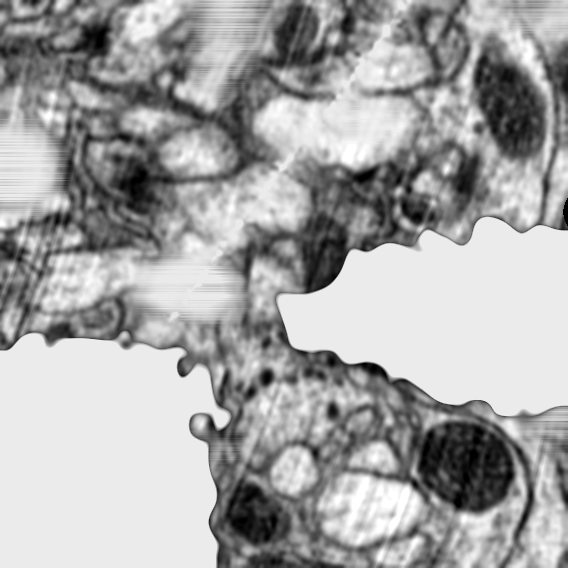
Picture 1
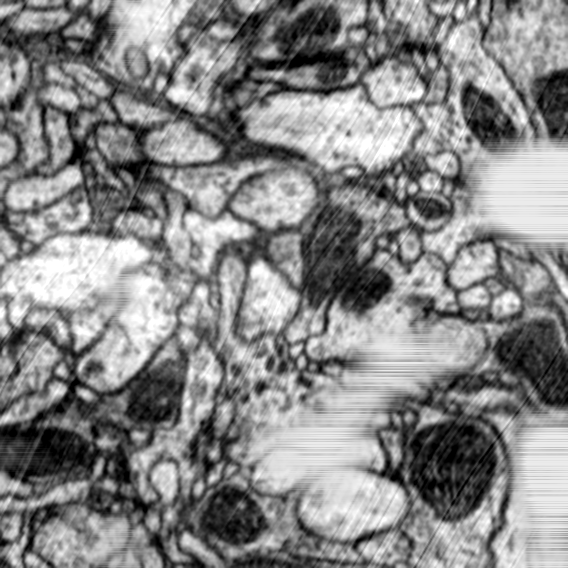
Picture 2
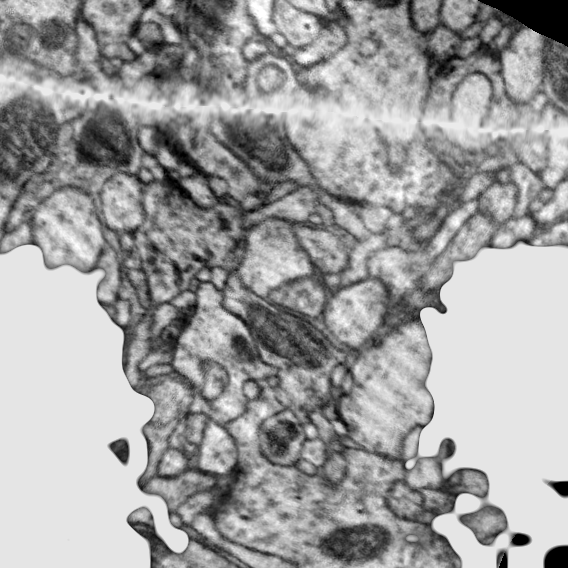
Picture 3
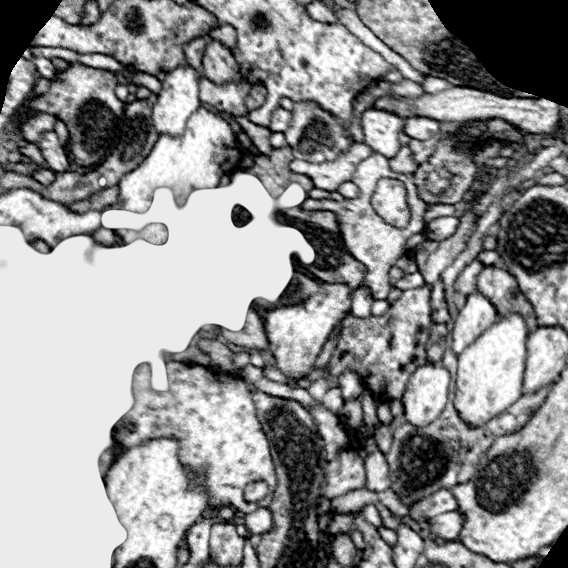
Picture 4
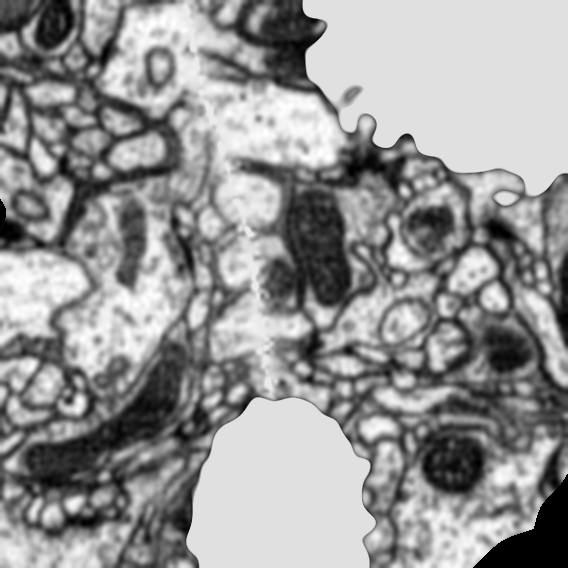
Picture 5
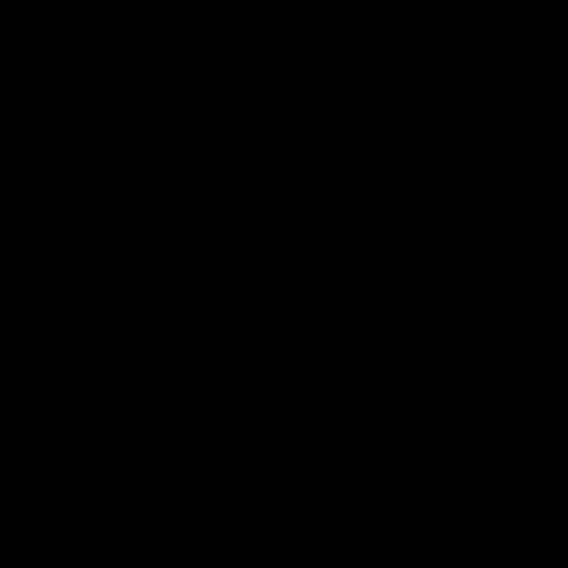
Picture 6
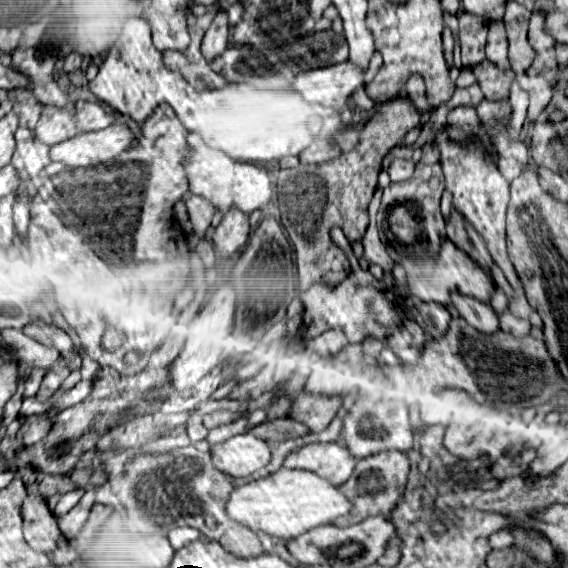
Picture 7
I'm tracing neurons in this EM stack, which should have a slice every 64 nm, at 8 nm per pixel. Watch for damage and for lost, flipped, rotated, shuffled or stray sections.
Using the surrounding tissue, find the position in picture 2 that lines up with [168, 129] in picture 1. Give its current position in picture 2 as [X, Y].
[166, 123]

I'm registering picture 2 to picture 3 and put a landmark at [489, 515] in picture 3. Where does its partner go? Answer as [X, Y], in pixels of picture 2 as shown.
[416, 13]

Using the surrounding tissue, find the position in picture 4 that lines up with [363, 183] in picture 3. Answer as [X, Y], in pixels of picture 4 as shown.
[209, 397]

